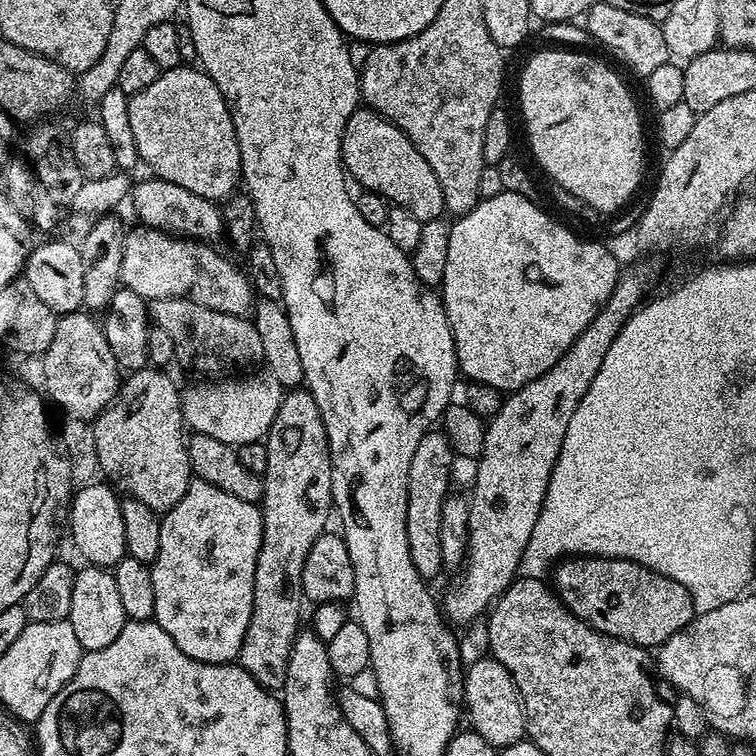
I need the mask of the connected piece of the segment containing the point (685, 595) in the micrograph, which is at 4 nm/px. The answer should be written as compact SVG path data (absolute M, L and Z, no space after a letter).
M603 556L568 558L555 565L554 576L555 572L554 591L576 617L585 620L603 636L613 636L645 650L655 649L674 634L682 632L697 615L686 586L651 572L632 560Z

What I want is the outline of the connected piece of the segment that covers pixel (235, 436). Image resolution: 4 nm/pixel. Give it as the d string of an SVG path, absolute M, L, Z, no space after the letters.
M244 374L241 380L232 380L236 378L212 378L209 384L192 384L187 389L186 387L182 392L182 411L184 413L184 419L186 421L187 427L191 429L192 432L201 432L202 434L210 434L210 438L218 438L222 442L226 442L227 444L233 446L239 446L241 444L245 444L246 442L250 442L251 440L260 440L261 438L267 437L268 428L274 422L274 418L278 414L278 406L280 405L280 401L282 399L282 389L277 380L272 377L270 374L263 374L264 376L248 376L252 374Z

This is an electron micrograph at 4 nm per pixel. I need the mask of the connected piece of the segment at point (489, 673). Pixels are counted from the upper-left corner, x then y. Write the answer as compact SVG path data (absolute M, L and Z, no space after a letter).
M485 658L467 665L464 674L464 702L466 716L472 719L471 731L477 732L490 746L497 750L525 739L524 706L520 703L520 691L514 678L502 662Z

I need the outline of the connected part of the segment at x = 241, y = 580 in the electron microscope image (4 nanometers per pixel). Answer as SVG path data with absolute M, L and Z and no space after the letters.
M193 479L186 494L160 521L162 546L158 546L158 558L150 565L154 578L154 620L174 638L178 650L198 662L227 664L240 655L242 638L246 638L246 626L250 626L250 614L254 602L254 574L264 541L264 514L257 505L242 502L210 482Z

